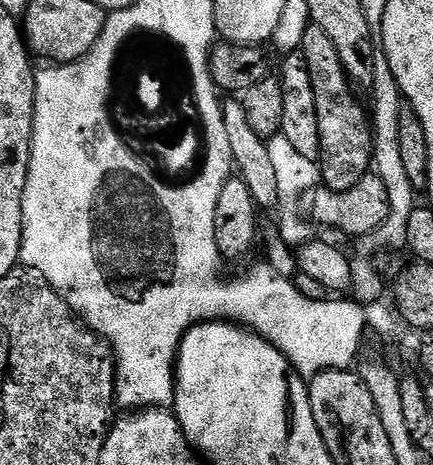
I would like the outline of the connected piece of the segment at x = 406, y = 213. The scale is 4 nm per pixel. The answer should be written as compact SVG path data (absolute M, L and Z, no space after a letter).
M381 49L374 52L374 86L372 88L372 96L374 95L374 117L372 113L372 123L376 128L376 142L374 144L373 158L376 160L376 174L380 177L380 181L384 181L384 189L388 189L388 209L389 217L384 221L384 225L380 225L380 229L376 229L373 235L361 236L362 251L366 255L370 255L373 251L382 251L385 247L406 247L408 241L408 217L412 217L416 206L416 192L412 181L408 181L408 173L404 169L404 164L400 158L400 125L398 118L404 106L402 92L398 90L398 82L396 77L392 77L392 69L388 65L388 57Z

